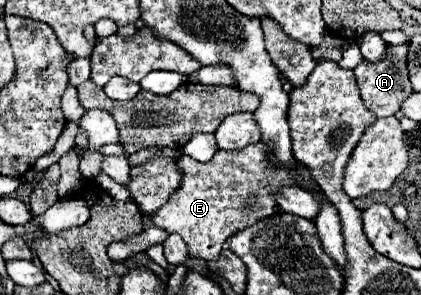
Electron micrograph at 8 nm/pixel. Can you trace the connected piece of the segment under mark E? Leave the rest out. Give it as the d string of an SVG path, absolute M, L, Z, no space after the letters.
M252 144L240 152L218 150L210 162L198 162L190 156L180 156L178 168L182 174L180 188L154 214L154 224L166 232L176 232L188 244L196 258L216 260L224 242L240 228L252 226L256 220L272 216L276 202L272 194L280 186L290 186L294 178L272 156L268 144Z

